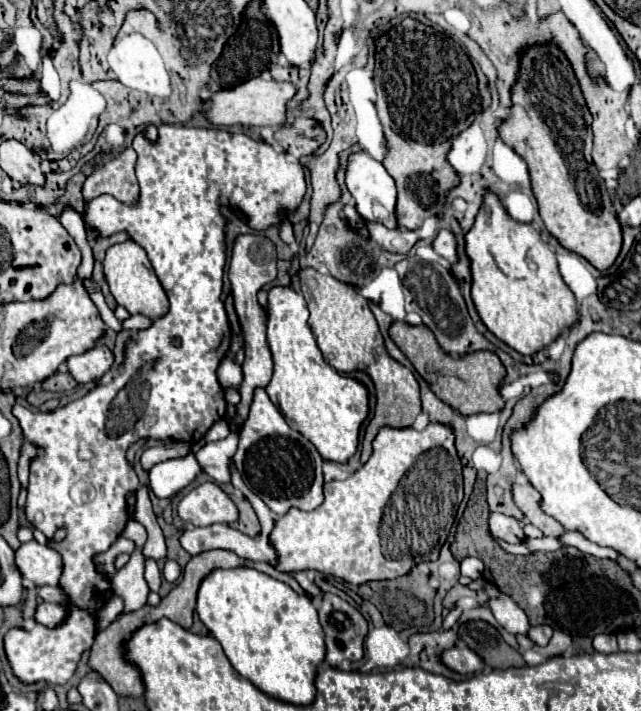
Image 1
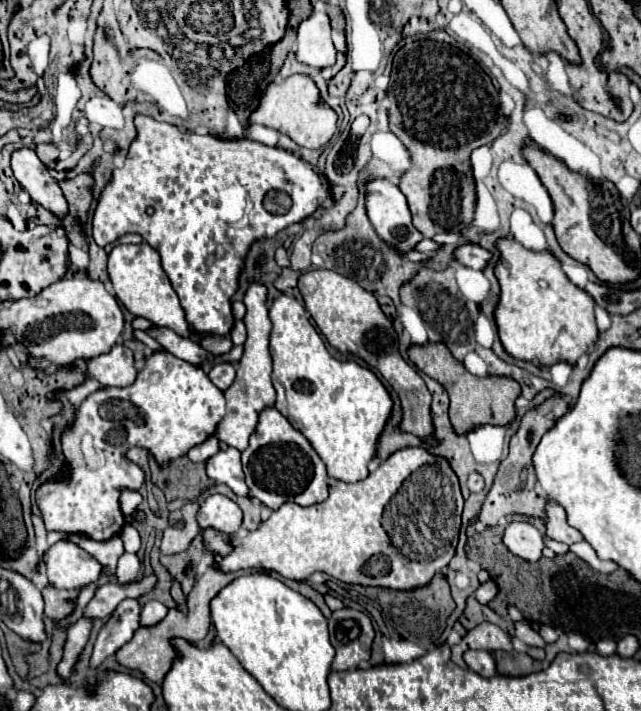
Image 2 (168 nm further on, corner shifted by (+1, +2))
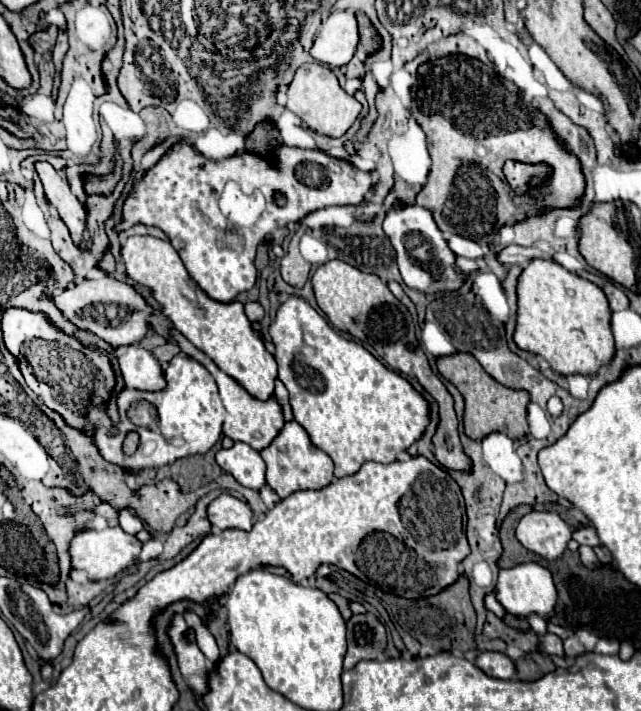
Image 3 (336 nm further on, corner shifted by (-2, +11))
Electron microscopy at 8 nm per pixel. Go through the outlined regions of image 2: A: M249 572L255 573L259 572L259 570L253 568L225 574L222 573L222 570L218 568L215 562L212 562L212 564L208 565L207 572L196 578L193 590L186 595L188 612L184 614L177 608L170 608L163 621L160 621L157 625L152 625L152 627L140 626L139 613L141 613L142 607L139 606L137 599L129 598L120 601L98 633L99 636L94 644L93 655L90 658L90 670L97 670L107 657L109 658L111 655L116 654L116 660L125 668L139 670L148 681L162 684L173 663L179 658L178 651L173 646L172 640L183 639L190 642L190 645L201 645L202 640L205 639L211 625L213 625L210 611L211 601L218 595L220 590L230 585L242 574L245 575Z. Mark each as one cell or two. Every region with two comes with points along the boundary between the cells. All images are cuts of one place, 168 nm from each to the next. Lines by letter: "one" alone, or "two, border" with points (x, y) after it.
A: two, border (140, 626), (129, 640), (116, 653)

